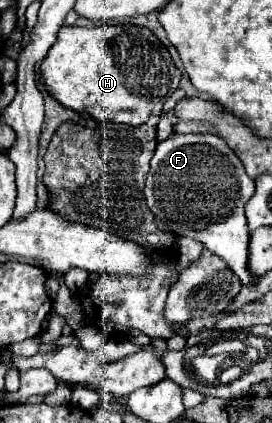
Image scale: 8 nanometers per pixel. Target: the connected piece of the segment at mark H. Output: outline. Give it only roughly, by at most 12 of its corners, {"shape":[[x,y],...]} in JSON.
{"shape":[[63,26],[41,84],[133,126],[181,72],[151,30]]}

